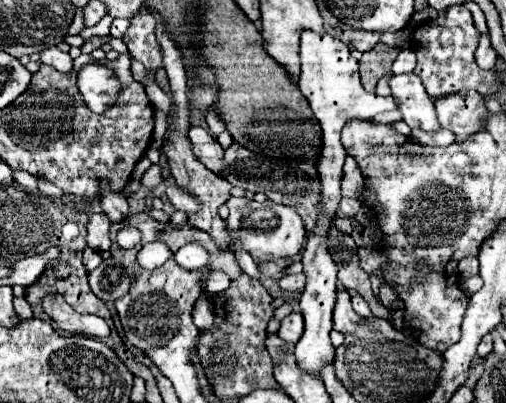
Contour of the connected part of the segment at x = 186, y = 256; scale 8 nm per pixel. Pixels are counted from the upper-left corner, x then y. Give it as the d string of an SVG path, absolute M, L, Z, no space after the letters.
M187 244L175 254L175 260L187 270L203 270L209 264L209 254L199 244Z

